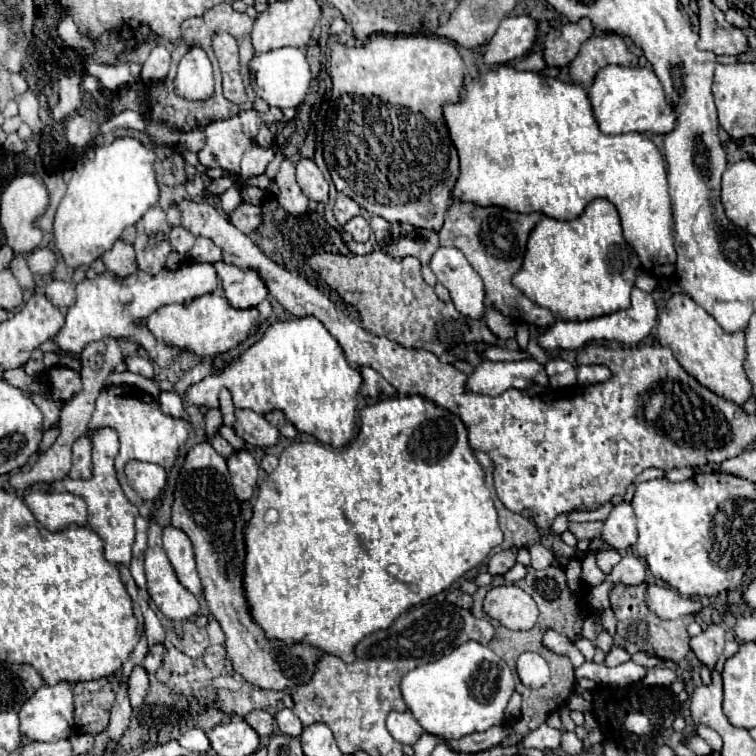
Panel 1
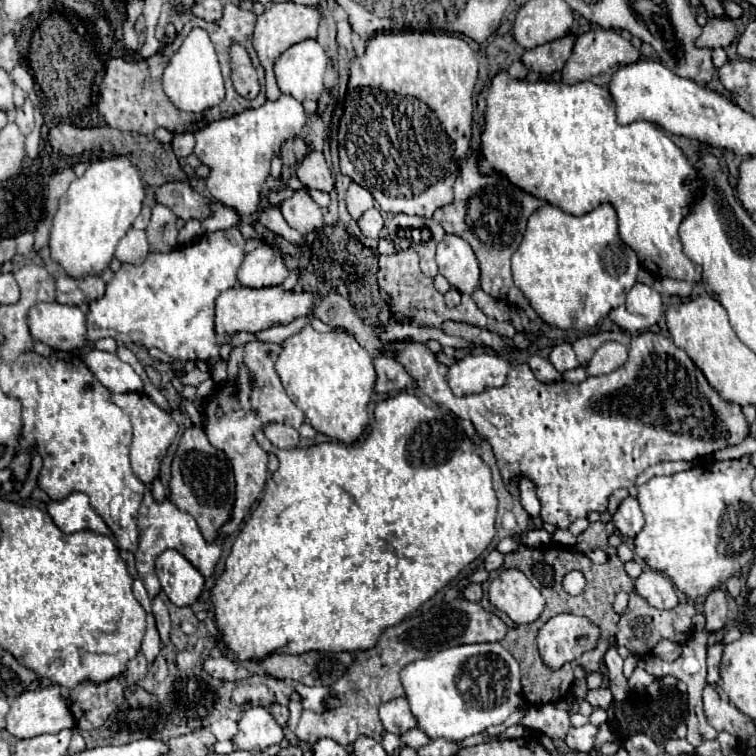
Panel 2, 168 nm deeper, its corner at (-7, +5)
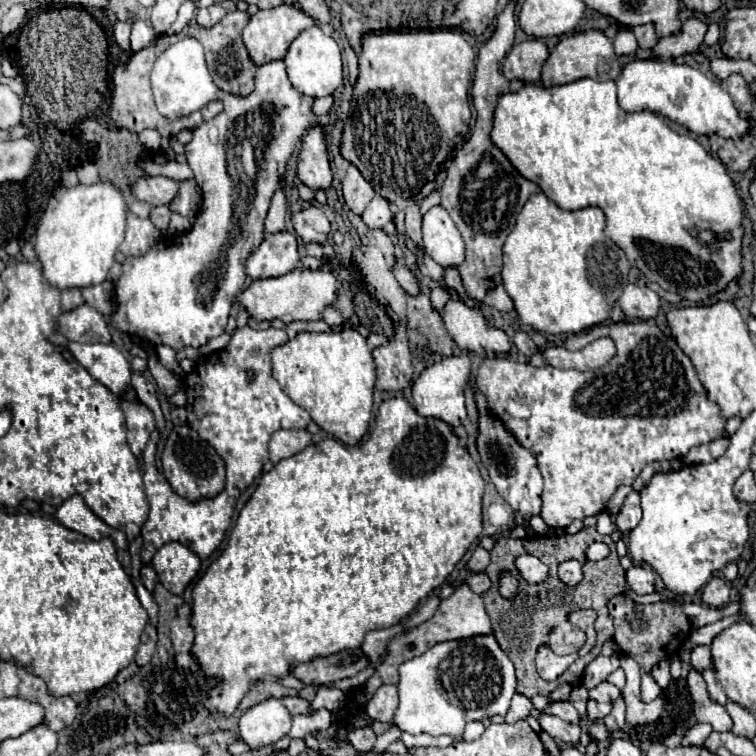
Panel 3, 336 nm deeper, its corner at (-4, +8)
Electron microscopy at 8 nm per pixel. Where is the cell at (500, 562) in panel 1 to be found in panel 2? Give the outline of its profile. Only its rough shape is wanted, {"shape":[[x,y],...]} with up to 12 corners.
{"shape":[[497,549],[485,559],[487,571],[501,569],[505,555]]}

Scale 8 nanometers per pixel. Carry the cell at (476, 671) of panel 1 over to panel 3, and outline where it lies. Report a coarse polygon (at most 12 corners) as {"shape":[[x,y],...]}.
{"shape":[[492,634],[400,666],[394,724],[460,736],[504,716],[514,664]]}

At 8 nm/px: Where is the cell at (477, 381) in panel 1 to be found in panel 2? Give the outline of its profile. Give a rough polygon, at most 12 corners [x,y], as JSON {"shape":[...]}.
{"shape":[[473,353],[449,367],[455,395],[503,387],[511,363]]}

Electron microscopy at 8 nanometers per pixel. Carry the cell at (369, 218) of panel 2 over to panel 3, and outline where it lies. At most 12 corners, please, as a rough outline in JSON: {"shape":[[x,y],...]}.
{"shape":[[376,196],[362,220],[370,228],[384,228],[392,220],[390,202]]}

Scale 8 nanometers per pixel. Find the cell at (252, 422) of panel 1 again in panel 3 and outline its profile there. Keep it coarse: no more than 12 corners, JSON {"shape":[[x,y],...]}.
{"shape":[[278,430],[270,438],[270,460],[278,464],[312,442],[308,430]]}

